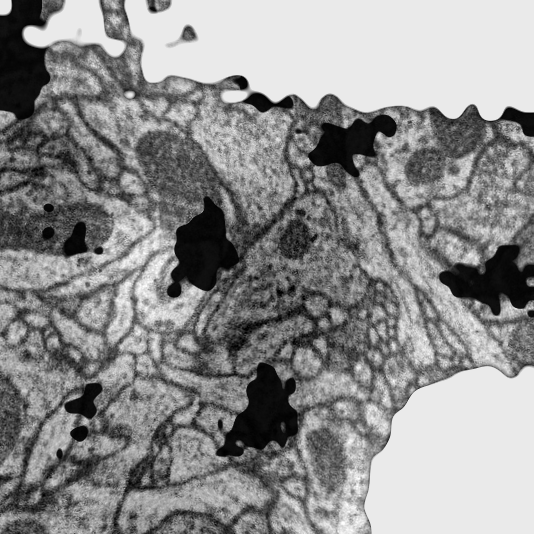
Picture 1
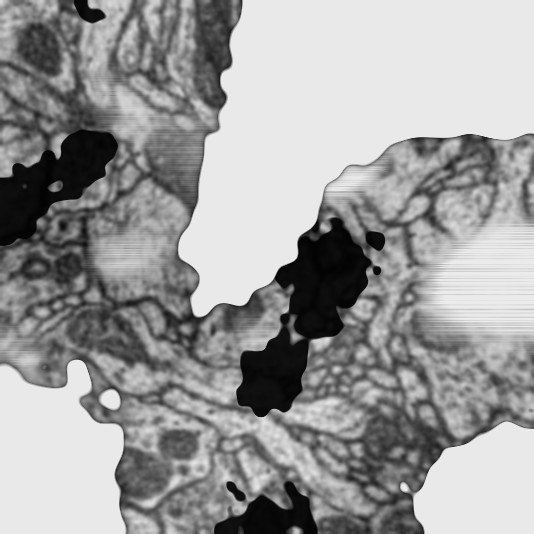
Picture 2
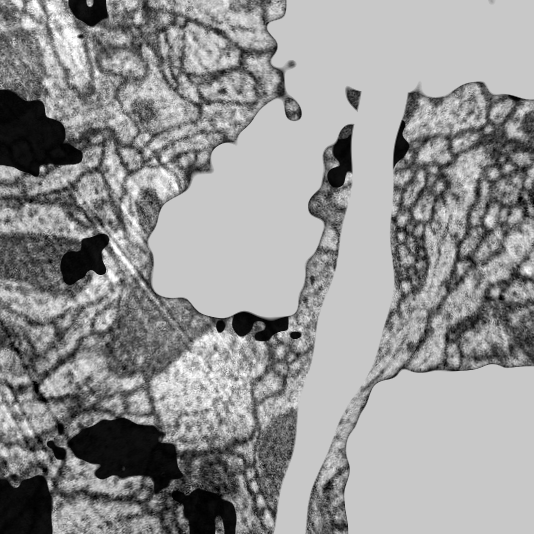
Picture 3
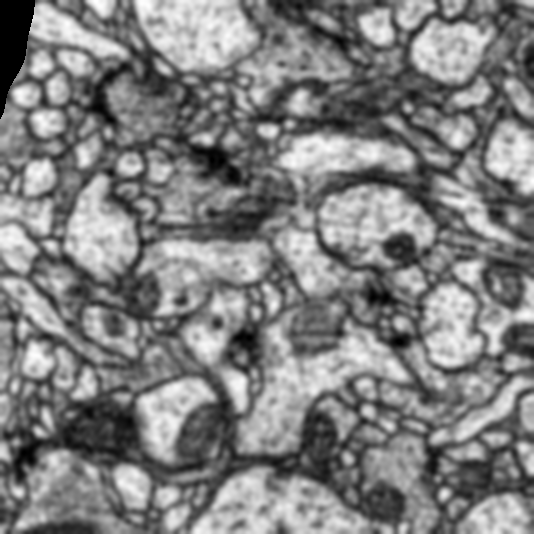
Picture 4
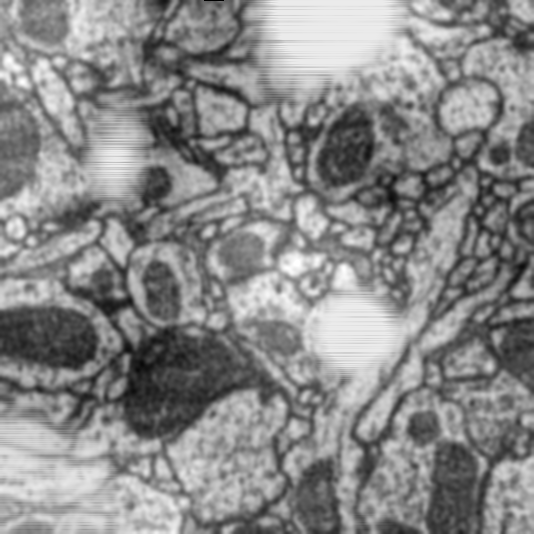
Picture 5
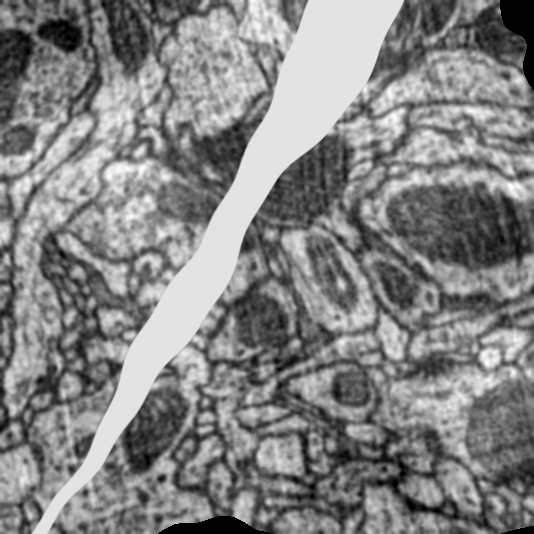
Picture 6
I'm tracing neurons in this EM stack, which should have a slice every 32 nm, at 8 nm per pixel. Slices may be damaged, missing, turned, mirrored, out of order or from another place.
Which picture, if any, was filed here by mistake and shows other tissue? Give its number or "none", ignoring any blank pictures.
4

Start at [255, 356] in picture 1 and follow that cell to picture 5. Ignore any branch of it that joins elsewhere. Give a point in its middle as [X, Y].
[292, 261]

